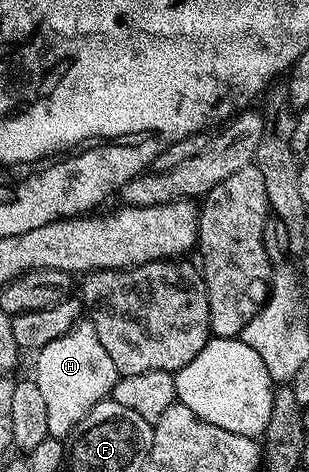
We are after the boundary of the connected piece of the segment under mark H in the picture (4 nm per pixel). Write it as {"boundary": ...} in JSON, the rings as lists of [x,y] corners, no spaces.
{"boundary":[[[87,318],[78,320],[75,327],[67,330],[63,338],[55,338],[55,342],[47,342],[36,353],[37,373],[35,379],[43,399],[47,401],[47,430],[50,437],[68,438],[75,426],[84,418],[100,400],[106,399],[116,386],[119,373],[115,362],[111,362],[107,350],[103,350],[103,342],[99,342],[99,334],[95,334],[95,326]]]}

